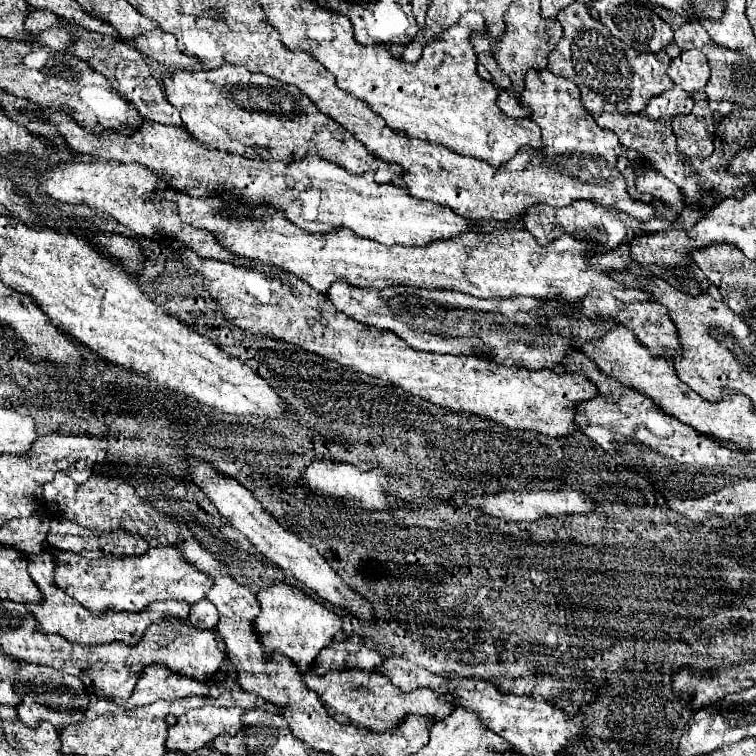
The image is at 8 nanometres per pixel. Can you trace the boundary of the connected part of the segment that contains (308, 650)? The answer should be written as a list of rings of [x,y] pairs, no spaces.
[[[277,583],[269,589],[259,591],[257,601],[261,605],[261,613],[251,621],[251,625],[265,647],[265,655],[285,655],[299,667],[299,671],[309,669],[311,661],[319,655],[323,647],[327,647],[333,641],[333,637],[341,631],[343,625],[343,619],[339,615],[307,597],[301,589],[285,583]]]

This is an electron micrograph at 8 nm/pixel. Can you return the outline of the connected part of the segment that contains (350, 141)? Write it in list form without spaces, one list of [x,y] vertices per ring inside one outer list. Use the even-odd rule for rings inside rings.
[[[221,65],[209,71],[165,73],[161,81],[163,81],[165,99],[181,113],[183,123],[189,129],[189,133],[197,141],[203,141],[203,145],[207,147],[229,151],[229,153],[239,153],[239,155],[245,155],[245,147],[263,147],[267,149],[269,155],[273,155],[281,163],[291,163],[293,157],[303,159],[307,155],[319,155],[327,161],[335,161],[339,167],[347,169],[349,173],[371,171],[377,183],[391,183],[395,177],[399,177],[399,167],[371,155],[363,147],[363,143],[355,141],[355,137],[351,137],[351,133],[347,133],[347,129],[343,129],[335,119],[315,109],[313,101],[307,101],[303,93],[299,93],[297,89],[291,89],[289,85],[283,85],[281,81],[273,81],[267,75],[249,73],[247,69],[237,67],[237,65]]]

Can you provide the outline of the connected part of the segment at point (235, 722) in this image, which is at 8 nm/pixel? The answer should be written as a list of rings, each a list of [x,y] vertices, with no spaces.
[[[199,707],[177,717],[175,727],[169,727],[165,749],[189,755],[217,735],[235,735],[241,727],[243,709],[239,707]]]

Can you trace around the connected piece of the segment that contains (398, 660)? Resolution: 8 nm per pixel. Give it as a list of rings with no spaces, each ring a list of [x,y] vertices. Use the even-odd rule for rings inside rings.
[[[385,657],[381,665],[373,667],[373,671],[385,675],[393,685],[401,685],[401,691],[409,691],[411,667],[403,657]]]

